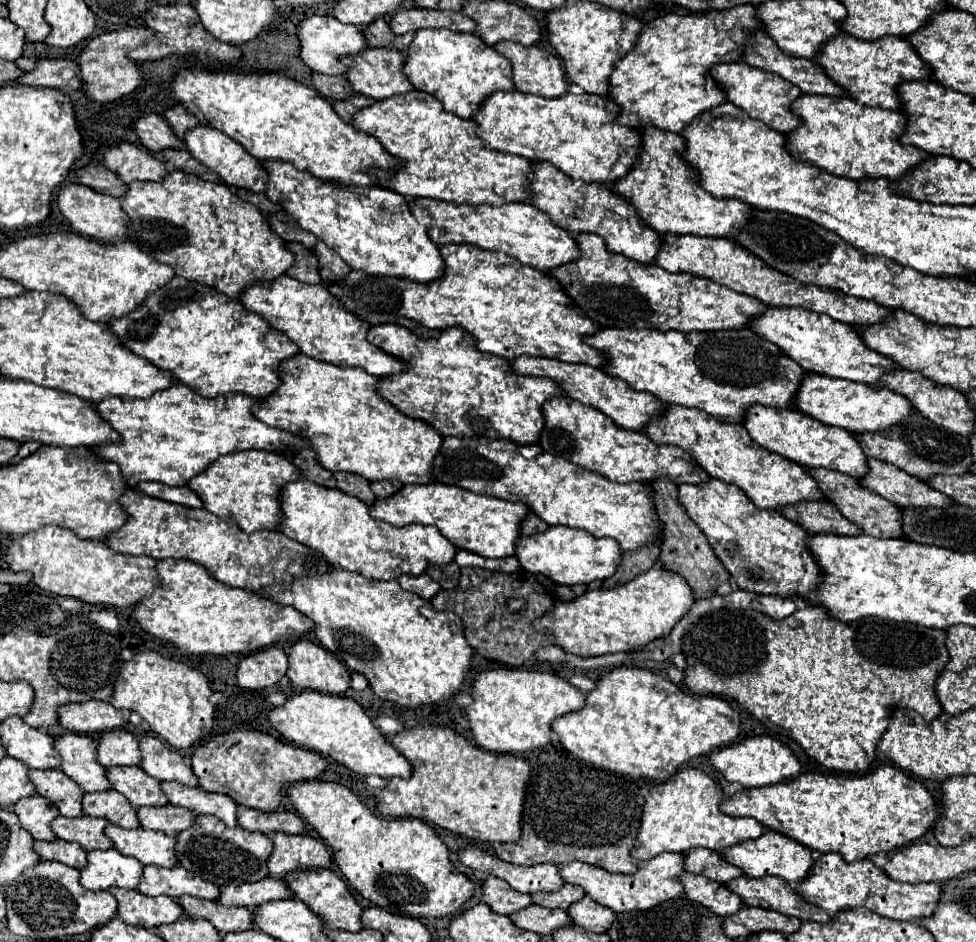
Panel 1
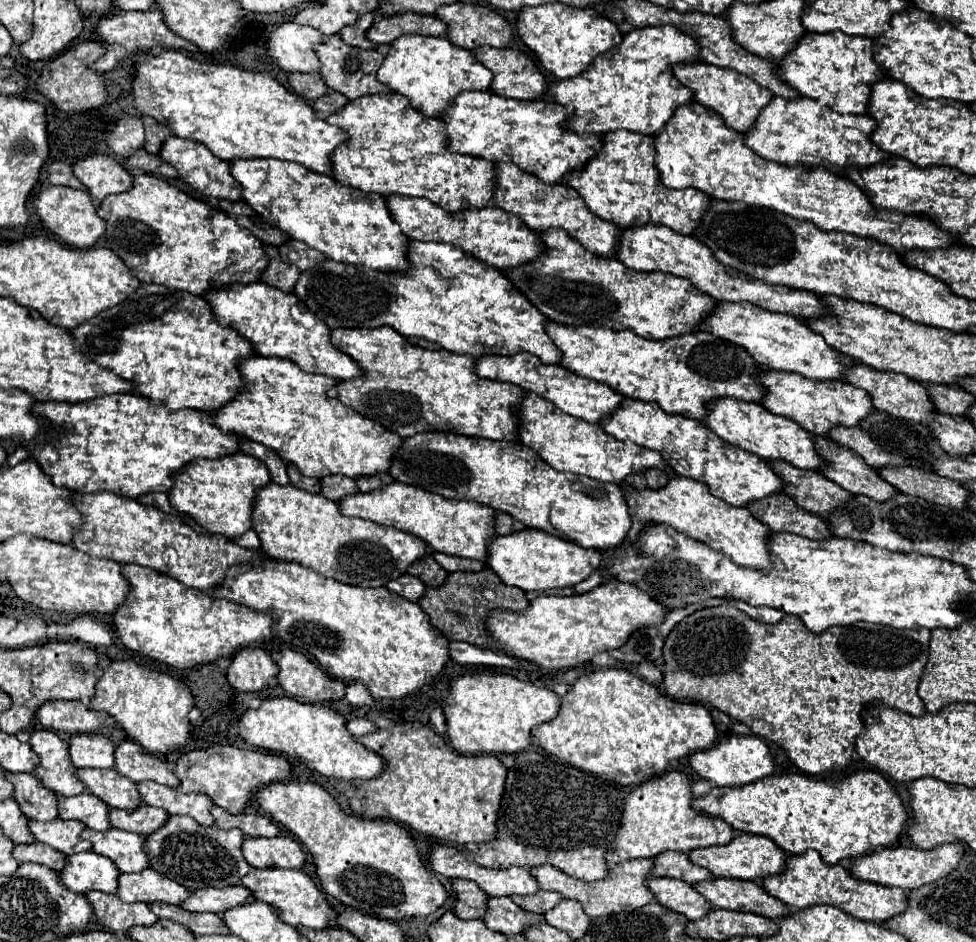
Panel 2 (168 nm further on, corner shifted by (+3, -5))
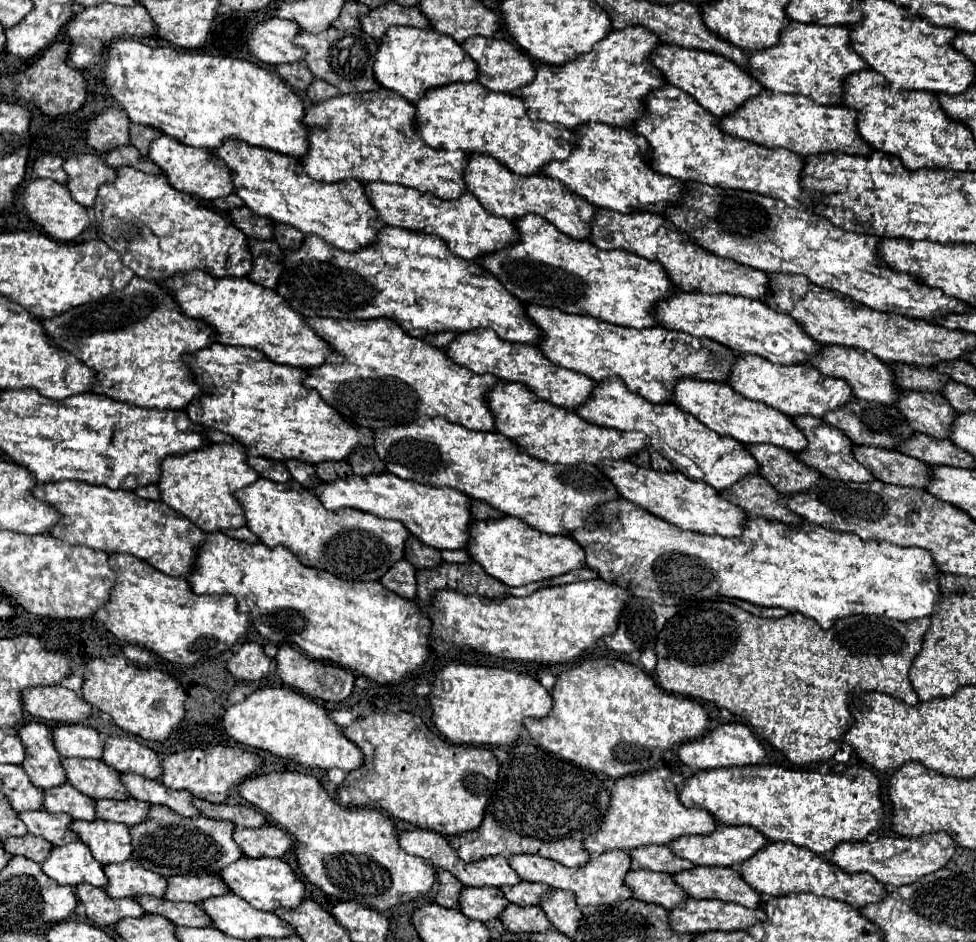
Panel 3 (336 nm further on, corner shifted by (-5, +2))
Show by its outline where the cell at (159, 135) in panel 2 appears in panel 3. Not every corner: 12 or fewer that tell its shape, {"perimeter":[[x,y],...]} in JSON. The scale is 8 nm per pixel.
{"perimeter":[[132,124],[130,144],[134,144],[142,156],[148,154],[150,142],[162,132]]}

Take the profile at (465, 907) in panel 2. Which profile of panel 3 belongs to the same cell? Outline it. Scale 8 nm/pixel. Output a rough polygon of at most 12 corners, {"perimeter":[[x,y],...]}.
{"perimeter":[[438,870],[440,890],[434,900],[458,908],[464,884],[446,870]]}

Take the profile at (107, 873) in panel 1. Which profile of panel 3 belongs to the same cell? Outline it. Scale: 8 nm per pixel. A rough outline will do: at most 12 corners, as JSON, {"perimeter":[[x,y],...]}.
{"perimeter":[[82,842],[52,848],[42,870],[58,884],[108,884]]}

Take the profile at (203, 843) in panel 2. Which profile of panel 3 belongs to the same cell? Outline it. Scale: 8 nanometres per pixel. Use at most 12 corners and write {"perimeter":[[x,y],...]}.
{"perimeter":[[152,806],[132,856],[162,876],[218,874],[234,824]]}

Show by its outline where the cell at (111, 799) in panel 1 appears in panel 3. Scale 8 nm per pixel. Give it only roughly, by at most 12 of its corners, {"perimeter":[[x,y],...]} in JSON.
{"perimeter":[[72,784],[44,792],[48,812],[96,820],[96,800]]}

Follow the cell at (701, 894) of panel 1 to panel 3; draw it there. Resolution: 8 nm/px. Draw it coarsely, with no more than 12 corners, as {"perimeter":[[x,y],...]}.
{"perimeter":[[632,870],[634,898],[672,910],[688,900],[664,872]]}

